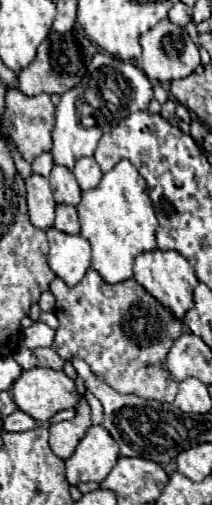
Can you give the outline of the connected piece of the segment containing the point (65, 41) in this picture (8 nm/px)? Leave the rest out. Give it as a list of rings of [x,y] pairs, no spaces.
[[[51,31],[47,35],[47,39],[39,45],[35,61],[19,71],[17,89],[23,91],[25,95],[37,95],[37,93],[47,93],[47,95],[59,93],[59,95],[63,95],[71,87],[75,87],[83,79],[83,75],[85,75],[85,65],[83,65],[79,45],[75,41],[73,33],[59,35],[59,33]]]

